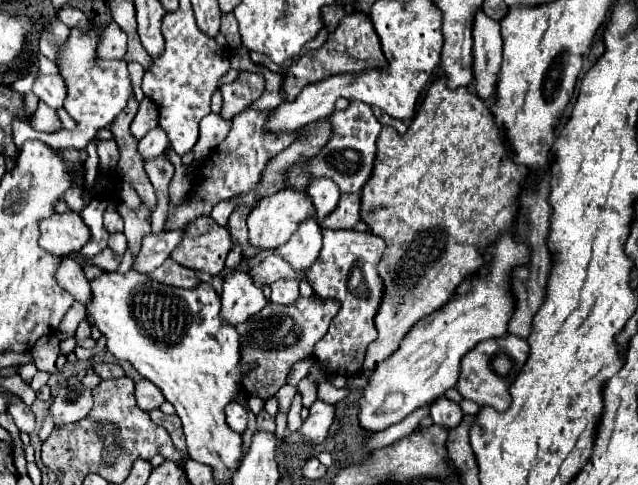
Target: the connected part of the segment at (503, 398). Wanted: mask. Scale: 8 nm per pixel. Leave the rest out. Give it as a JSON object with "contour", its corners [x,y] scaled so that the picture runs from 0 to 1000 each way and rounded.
{"contour":[[[809,691],[762,699],[724,736],[724,765],[721,765],[715,802],[724,810],[727,823],[746,827],[752,839],[774,839],[781,847],[793,847],[803,827],[796,798],[809,781],[809,769],[815,769],[815,761],[821,757],[824,740],[828,740],[824,699],[815,699]]]}

